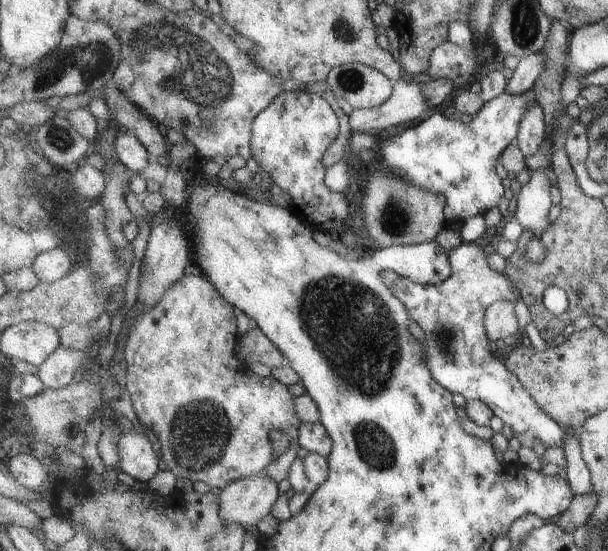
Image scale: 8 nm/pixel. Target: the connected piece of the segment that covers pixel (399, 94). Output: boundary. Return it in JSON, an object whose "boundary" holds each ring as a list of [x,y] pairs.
{"boundary":[[[399,79],[387,102],[371,108],[352,108],[348,116],[353,134],[381,135],[417,123],[429,112],[422,84]]]}

